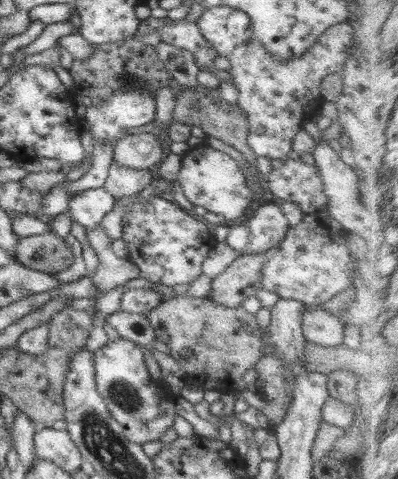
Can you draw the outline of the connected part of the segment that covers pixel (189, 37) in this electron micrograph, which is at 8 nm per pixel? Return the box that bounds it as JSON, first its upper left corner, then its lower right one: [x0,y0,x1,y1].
[156,19,217,71]

